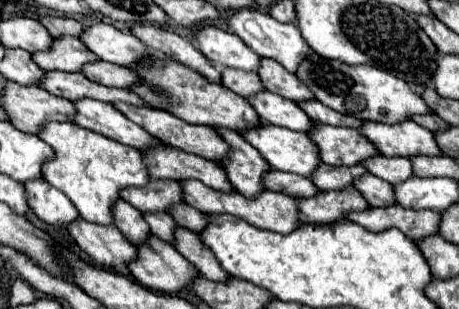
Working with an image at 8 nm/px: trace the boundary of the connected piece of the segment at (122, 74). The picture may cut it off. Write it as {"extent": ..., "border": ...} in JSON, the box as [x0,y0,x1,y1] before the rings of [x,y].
{"extent":[82,61,138,89],"border":[[[96,61],[96,63],[88,63],[88,67],[84,67],[82,71],[88,79],[98,81],[106,87],[120,87],[120,89],[130,89],[134,83],[138,83],[138,77],[134,75],[134,71],[128,71],[128,67],[120,67],[108,61]]]}

